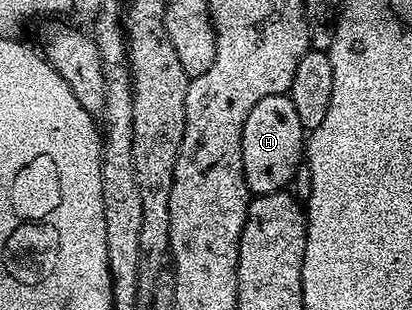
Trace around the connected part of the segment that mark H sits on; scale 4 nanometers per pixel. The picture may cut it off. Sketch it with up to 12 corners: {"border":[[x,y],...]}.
{"border":[[289,94],[256,101],[242,130],[251,196],[289,188],[304,128]]}

